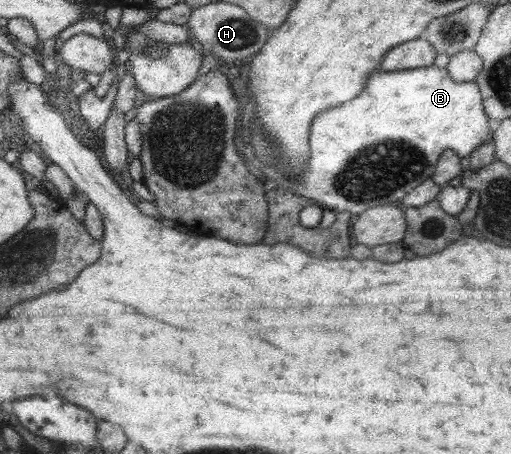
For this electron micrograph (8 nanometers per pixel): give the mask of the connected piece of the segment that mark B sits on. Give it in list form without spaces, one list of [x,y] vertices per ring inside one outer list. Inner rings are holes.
[[[434,64],[412,70],[385,71],[381,68],[375,69],[369,74],[366,86],[355,99],[351,99],[347,103],[341,103],[339,107],[331,107],[331,109],[326,109],[323,113],[318,113],[313,118],[310,127],[310,156],[301,175],[291,181],[293,183],[293,191],[304,199],[313,199],[318,205],[333,210],[335,213],[347,211],[351,215],[360,215],[371,207],[399,204],[409,191],[413,191],[415,187],[418,187],[435,174],[436,163],[442,151],[453,150],[460,159],[467,157],[472,151],[475,151],[476,147],[490,140],[494,131],[494,124],[484,110],[479,86],[475,82],[457,83],[449,77],[445,68],[439,68]]]

